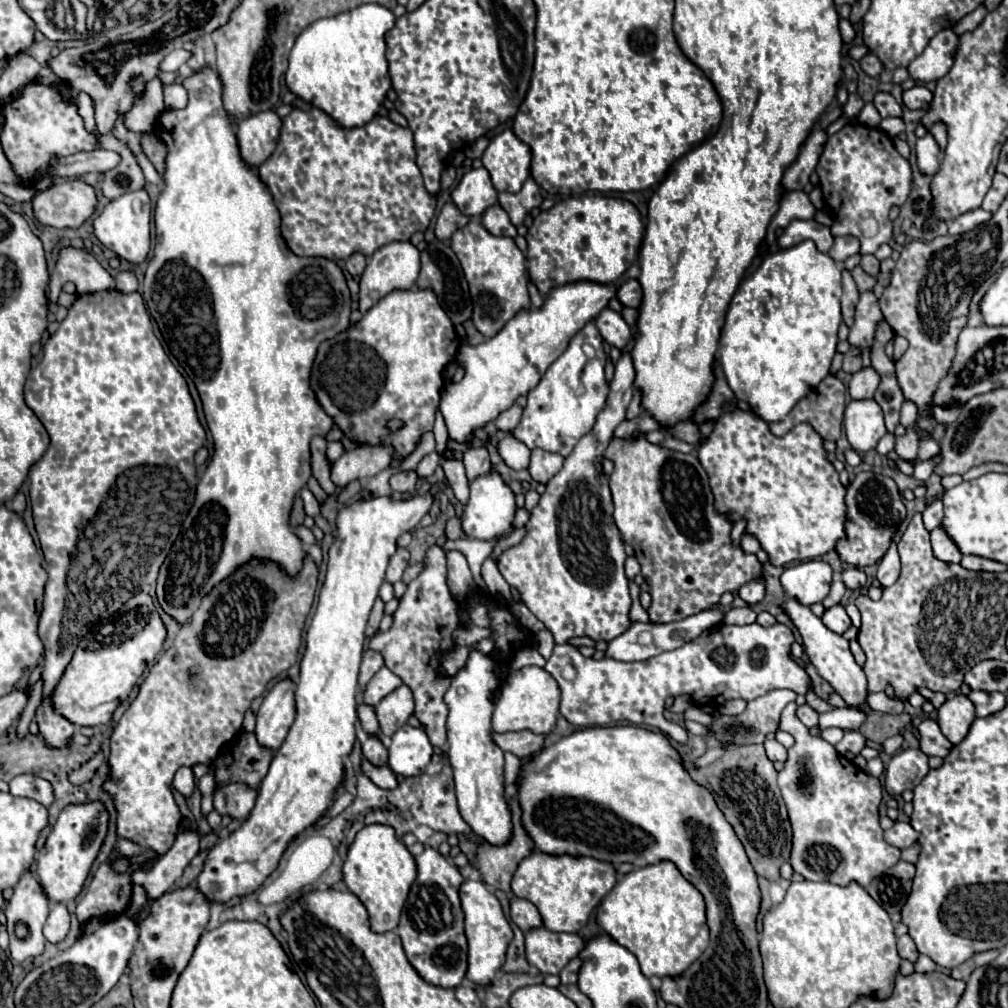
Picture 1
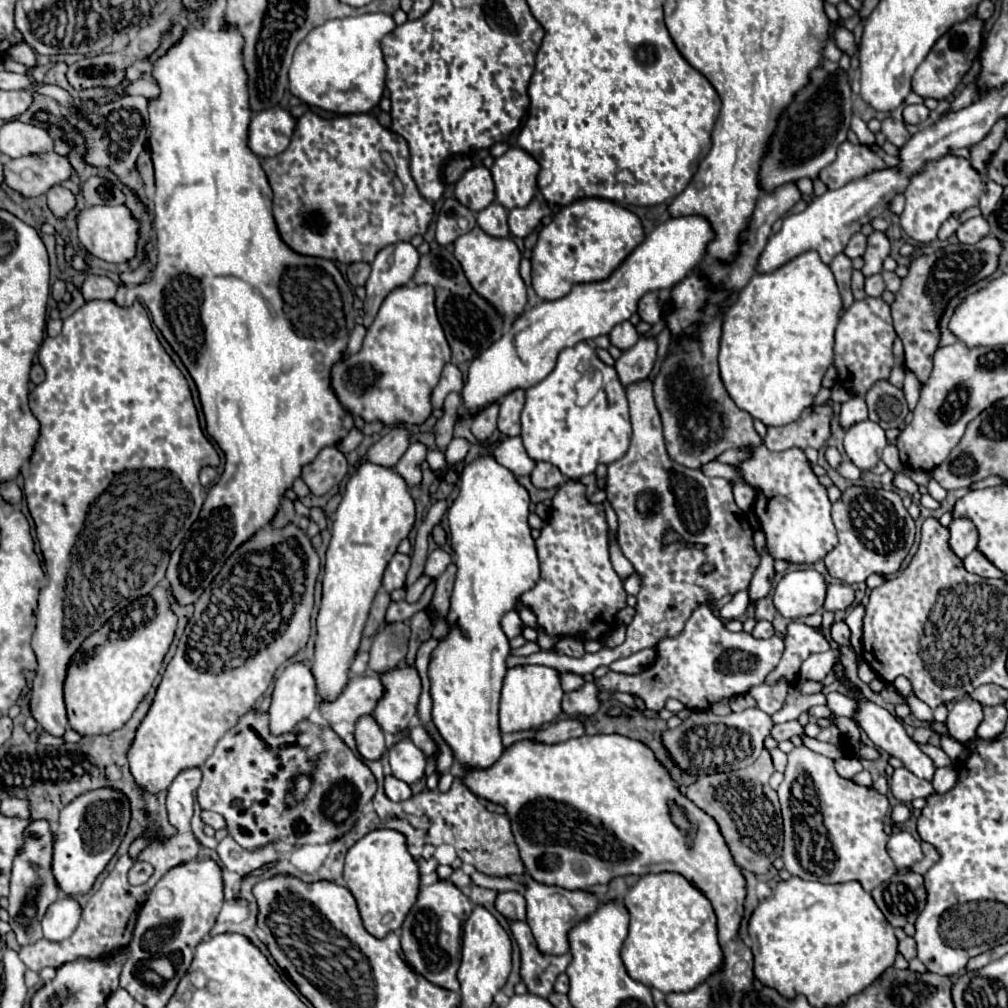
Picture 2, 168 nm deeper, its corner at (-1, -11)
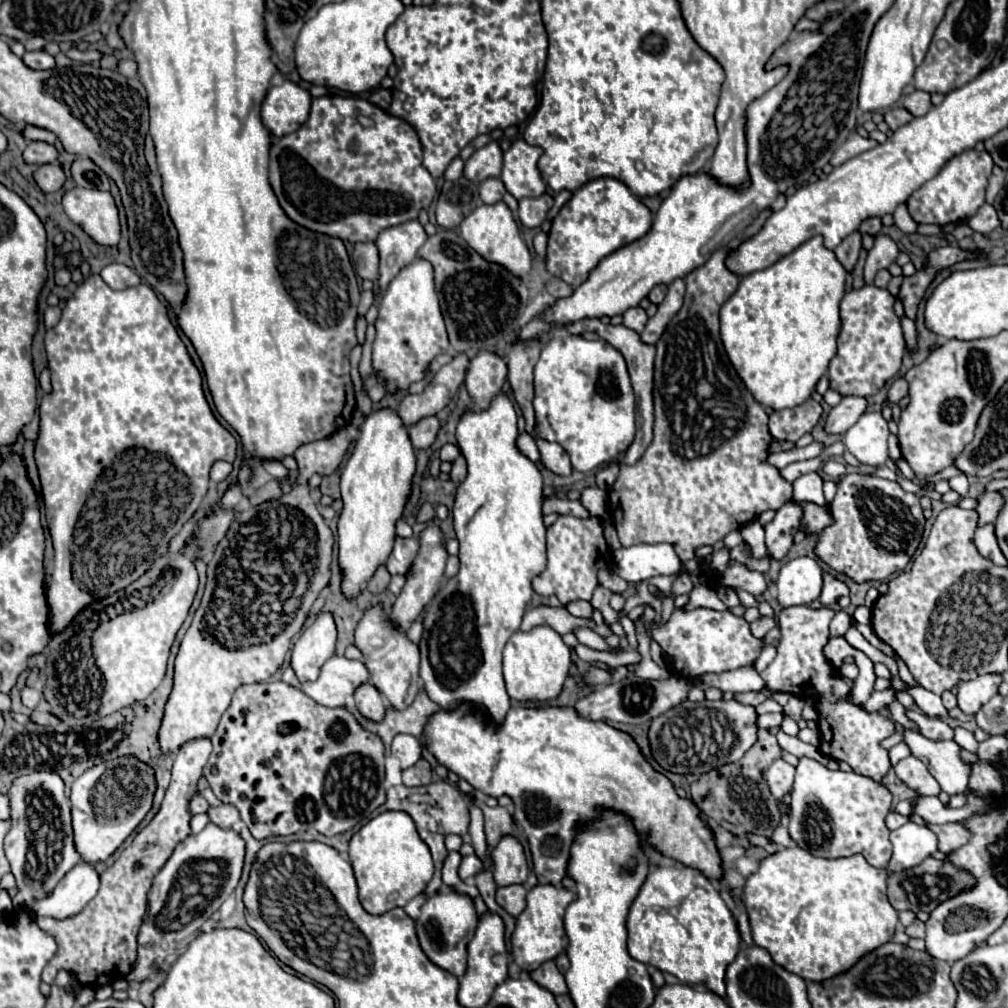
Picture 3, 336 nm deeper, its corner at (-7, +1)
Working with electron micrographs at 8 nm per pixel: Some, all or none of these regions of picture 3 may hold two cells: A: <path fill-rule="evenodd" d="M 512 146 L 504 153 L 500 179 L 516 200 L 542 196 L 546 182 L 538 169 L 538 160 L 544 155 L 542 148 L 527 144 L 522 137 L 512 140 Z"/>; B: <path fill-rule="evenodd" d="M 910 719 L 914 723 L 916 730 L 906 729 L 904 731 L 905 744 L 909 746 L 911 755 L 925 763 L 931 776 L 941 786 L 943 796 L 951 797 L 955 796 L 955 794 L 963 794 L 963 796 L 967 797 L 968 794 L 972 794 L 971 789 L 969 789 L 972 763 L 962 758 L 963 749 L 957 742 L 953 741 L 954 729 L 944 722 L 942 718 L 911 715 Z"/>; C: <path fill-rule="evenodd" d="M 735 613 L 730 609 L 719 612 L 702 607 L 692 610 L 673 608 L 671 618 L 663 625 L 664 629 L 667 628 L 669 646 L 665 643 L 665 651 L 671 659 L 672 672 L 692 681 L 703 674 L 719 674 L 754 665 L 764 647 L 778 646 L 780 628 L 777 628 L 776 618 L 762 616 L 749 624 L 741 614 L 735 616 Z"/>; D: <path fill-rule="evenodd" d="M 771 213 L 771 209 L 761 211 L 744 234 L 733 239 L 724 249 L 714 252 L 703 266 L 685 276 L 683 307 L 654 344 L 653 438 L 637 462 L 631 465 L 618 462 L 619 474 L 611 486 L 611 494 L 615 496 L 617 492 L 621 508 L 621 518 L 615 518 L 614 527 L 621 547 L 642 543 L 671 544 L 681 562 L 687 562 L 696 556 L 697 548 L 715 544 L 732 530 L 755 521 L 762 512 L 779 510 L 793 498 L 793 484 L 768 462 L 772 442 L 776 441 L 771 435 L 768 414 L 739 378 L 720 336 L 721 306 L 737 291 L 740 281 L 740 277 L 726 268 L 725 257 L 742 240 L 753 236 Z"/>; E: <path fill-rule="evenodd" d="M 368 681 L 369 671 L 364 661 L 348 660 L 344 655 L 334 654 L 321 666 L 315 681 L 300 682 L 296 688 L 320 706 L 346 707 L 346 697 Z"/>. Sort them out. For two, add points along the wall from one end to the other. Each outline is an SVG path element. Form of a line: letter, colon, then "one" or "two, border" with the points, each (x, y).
A: one
B: two, border (915, 730), (928, 739), (952, 739)
C: two, border (750, 624), (750, 632), (758, 638), (762, 637), (776, 625)
D: one
E: one

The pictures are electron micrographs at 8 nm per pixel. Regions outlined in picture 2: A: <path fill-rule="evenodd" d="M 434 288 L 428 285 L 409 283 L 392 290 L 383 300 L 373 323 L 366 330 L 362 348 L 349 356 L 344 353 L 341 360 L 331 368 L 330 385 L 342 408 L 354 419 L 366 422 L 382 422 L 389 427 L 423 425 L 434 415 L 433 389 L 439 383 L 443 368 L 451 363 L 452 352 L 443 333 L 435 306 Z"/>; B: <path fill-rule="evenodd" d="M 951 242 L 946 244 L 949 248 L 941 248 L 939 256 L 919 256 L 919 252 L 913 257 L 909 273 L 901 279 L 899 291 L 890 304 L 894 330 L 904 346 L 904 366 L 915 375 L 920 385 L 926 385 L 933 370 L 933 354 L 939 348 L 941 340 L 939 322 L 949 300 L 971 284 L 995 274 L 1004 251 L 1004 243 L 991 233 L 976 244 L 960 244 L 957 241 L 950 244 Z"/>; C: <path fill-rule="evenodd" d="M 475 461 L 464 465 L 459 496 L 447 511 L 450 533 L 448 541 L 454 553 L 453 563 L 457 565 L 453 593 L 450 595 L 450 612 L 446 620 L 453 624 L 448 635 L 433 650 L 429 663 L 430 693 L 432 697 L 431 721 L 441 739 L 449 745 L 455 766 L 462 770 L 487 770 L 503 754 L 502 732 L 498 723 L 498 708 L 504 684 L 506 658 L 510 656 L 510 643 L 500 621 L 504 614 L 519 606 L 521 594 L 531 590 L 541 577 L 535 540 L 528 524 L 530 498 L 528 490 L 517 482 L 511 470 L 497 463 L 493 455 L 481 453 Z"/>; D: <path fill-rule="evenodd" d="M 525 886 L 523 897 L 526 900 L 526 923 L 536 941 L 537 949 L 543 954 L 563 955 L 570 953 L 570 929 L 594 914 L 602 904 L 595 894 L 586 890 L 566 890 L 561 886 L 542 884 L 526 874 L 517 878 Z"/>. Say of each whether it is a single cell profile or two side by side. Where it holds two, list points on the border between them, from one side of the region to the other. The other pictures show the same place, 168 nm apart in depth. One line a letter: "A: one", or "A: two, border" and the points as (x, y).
A: one
B: one
C: one
D: one

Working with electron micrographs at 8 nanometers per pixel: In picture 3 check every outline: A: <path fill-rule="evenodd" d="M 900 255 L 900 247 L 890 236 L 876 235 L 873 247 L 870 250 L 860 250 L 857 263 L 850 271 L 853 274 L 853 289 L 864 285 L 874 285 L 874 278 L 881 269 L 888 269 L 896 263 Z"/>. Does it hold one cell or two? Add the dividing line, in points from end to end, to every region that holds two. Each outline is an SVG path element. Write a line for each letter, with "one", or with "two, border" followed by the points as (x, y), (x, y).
A: two, border (868, 251), (863, 264), (864, 284)

